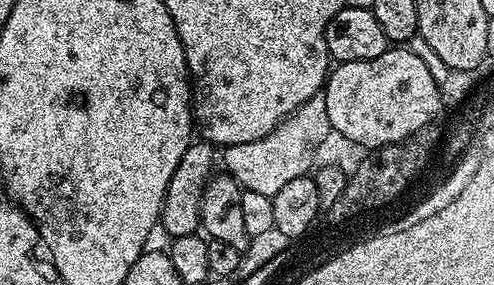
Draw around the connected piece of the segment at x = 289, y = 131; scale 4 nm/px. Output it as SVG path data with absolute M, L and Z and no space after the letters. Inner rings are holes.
M319 92L282 119L259 141L241 142L240 145L224 148L221 161L226 165L226 172L232 175L244 190L272 197L289 181L296 180L312 170L317 147L331 134L325 97Z

